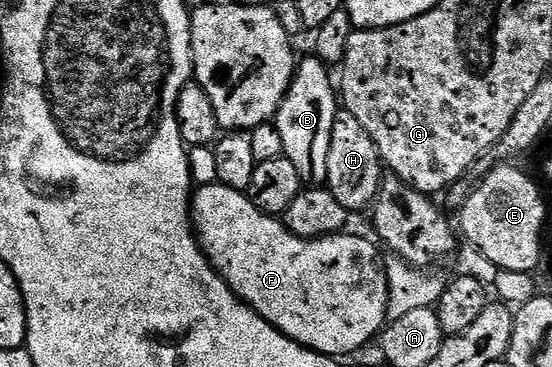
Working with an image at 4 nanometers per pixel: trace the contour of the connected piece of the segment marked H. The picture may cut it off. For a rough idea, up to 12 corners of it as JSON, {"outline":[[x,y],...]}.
{"outline":[[340,110],[325,187],[355,214],[375,203],[385,165]]}

